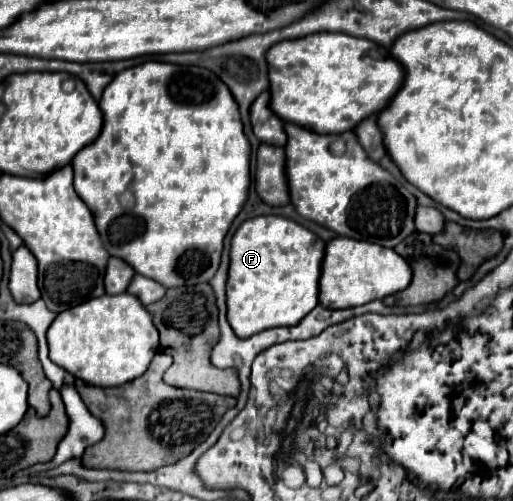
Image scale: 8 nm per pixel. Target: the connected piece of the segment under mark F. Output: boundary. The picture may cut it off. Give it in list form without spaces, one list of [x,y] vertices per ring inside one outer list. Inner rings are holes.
[[[255,216],[245,220],[231,240],[231,264],[227,272],[227,320],[239,338],[249,338],[275,326],[293,326],[319,304],[319,274],[325,242],[283,216]]]

